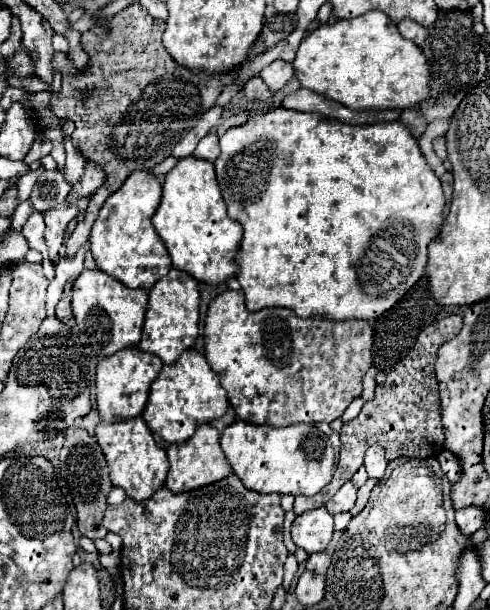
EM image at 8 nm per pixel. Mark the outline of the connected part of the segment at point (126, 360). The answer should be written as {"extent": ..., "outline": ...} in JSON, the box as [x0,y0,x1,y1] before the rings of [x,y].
{"extent":[96,347,164,421],"outline":[[[128,347],[102,359],[96,369],[96,403],[100,419],[124,421],[126,417],[140,417],[150,395],[150,385],[154,377],[162,371],[162,365],[164,363],[156,355],[144,353],[138,347]]]}

